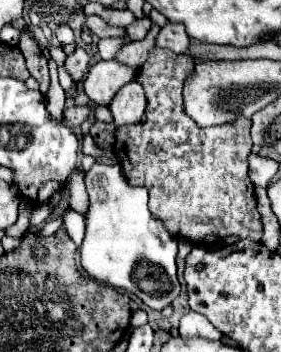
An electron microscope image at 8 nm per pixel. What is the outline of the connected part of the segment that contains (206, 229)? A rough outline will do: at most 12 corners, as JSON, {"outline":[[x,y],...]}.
{"outline":[[191,53],[137,69],[147,121],[115,129],[173,237],[261,241],[251,119],[183,111]]}

